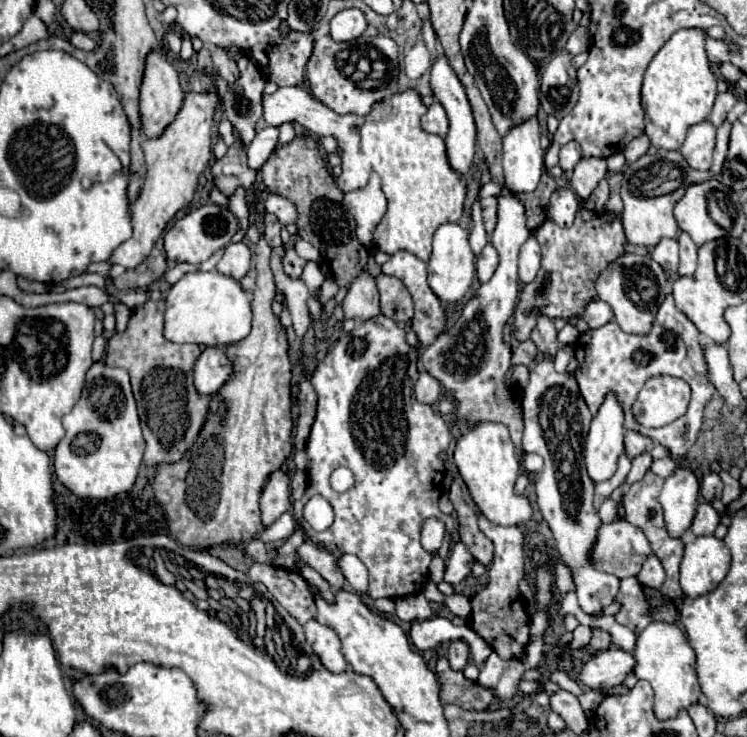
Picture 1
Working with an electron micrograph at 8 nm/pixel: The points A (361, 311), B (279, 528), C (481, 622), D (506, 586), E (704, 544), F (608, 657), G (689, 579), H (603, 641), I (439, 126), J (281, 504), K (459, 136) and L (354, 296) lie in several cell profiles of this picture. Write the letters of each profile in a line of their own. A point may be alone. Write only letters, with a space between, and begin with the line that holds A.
A L
B
C D
E G
F
H
I
J
K

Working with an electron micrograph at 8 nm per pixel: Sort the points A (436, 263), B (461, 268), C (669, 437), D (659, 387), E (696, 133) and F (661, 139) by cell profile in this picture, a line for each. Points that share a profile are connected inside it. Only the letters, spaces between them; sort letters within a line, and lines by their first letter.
A B
C
D
E
F

